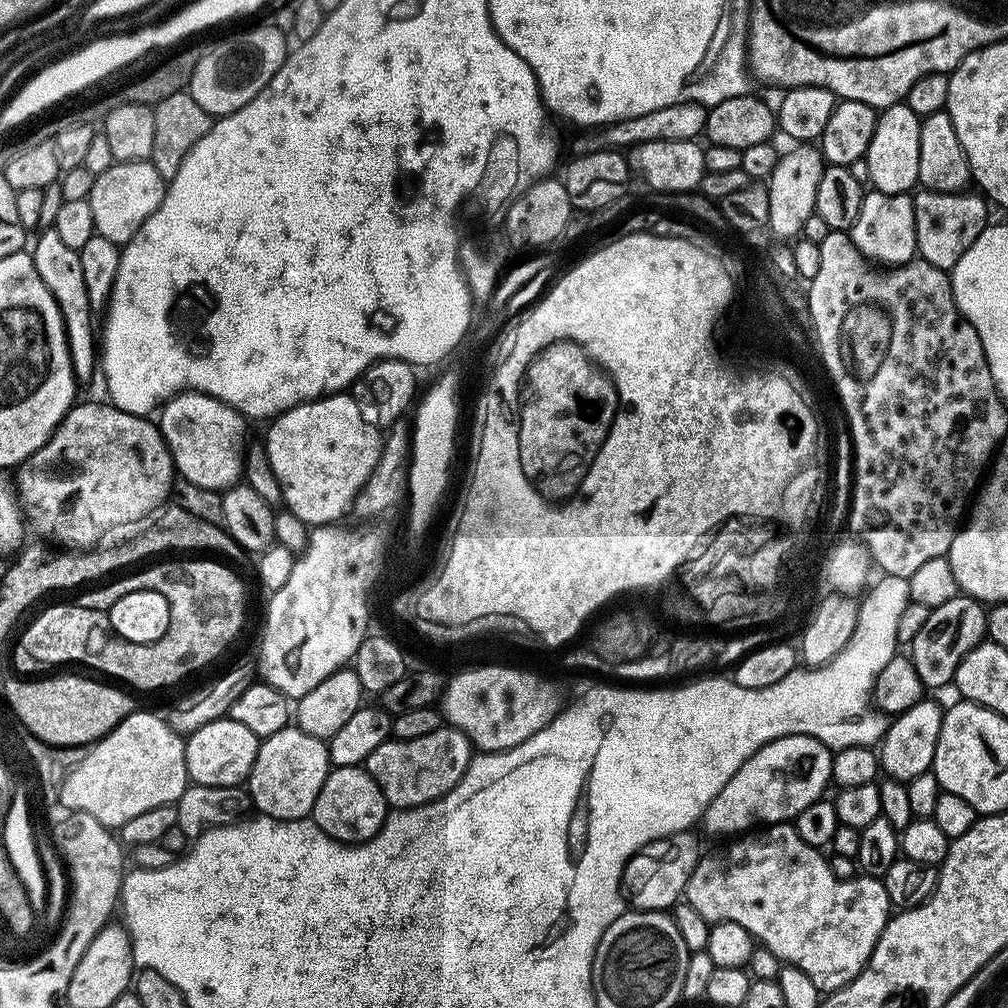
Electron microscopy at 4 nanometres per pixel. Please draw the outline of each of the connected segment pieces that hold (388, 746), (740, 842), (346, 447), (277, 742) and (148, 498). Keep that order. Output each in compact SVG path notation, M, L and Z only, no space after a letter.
M442 726L426 738L398 740L390 738L366 762L366 770L378 782L382 794L393 809L420 808L440 800L454 790L466 774L474 755L474 745L464 733L451 726Z
M792 822L770 824L753 831L751 834L741 835L739 838L725 844L728 845L721 852L712 852L709 856L708 853L701 855L695 870L690 874L688 885L684 887L683 899L690 906L694 906L694 910L698 910L698 914L702 914L702 918L706 918L709 922L722 920L738 922L738 926L745 928L763 947L772 951L780 962L783 962L785 965L792 965L798 970L805 972L809 976L810 981L814 982L814 986L824 994L831 994L838 991L839 988L846 987L859 972L864 970L872 956L872 951L878 942L878 938L883 934L884 927L890 919L890 905L888 895L884 889L883 879L860 874L851 880L839 880L830 870L825 853L819 848L802 842L795 823Z
M329 394L320 397L319 400L308 400L304 404L294 406L289 412L281 412L279 416L271 421L272 429L268 432L268 444L266 443L266 451L268 454L268 461L274 470L274 474L280 483L280 494L283 503L286 505L287 511L294 513L300 520L309 526L328 526L336 520L340 515L347 513L353 504L353 500L360 492L365 482L371 476L376 463L381 454L382 436L375 432L370 425L364 421L364 416L360 413L360 408L354 401L348 397L348 394Z
M289 726L283 728L282 730L278 730L274 734L270 734L269 736L263 737L260 740L260 749L258 750L258 754L254 758L254 766L250 770L250 774L248 775L248 779L246 781L246 791L249 796L252 797L252 808L255 809L257 813L261 816L269 816L270 818L274 818L275 820L302 820L305 819L311 813L312 807L314 806L314 802L318 798L318 790L322 790L322 782L326 782L326 778L328 777L328 773L330 771L330 761L328 759L328 746L327 743L323 740L319 740L318 738L314 738L310 734L306 734L301 728L297 728L295 726Z
M111 402L80 403L73 403L52 437L19 465L18 492L40 511L49 530L64 543L61 545L84 548L100 542L95 540L102 539L111 528L132 524L143 516L151 517L169 499L174 465L160 429L153 421L151 424L151 419L124 412Z

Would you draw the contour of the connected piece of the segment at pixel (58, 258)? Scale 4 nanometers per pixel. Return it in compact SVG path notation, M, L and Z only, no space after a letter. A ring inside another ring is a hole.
M48 226L36 240L36 245L30 248L30 255L42 282L46 282L46 290L54 298L54 302L60 311L60 317L64 319L64 333L68 339L68 353L72 359L72 375L77 381L84 382L92 376L92 371L97 371L97 335L92 334L92 315L94 310L86 294L85 279L82 278L82 262L77 249L66 246L62 238L58 238L56 229Z

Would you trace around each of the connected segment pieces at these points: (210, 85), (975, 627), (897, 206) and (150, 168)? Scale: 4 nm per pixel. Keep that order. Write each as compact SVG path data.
M264 22L261 28L240 32L237 36L232 36L229 40L214 45L212 49L209 47L202 54L198 66L194 66L194 74L187 86L187 91L191 92L194 102L198 102L198 106L202 106L202 110L206 110L209 116L213 118L228 116L234 110L246 106L246 102L255 98L268 85L270 78L274 78L274 74L278 74L278 70L288 59L290 51L290 45L284 40L287 40L285 33L273 28L271 23Z
M957 594L929 611L922 630L914 634L910 645L910 659L923 687L944 688L956 679L961 662L985 639L988 630L988 613L981 601L967 594Z
M875 190L865 191L860 213L850 229L852 245L865 261L877 260L888 266L901 266L917 255L916 227L912 196L906 192L886 194Z
M126 160L114 162L104 172L99 173L87 198L90 210L94 210L96 235L114 242L117 246L127 244L130 238L158 210L164 197L166 182L158 170L148 160Z

